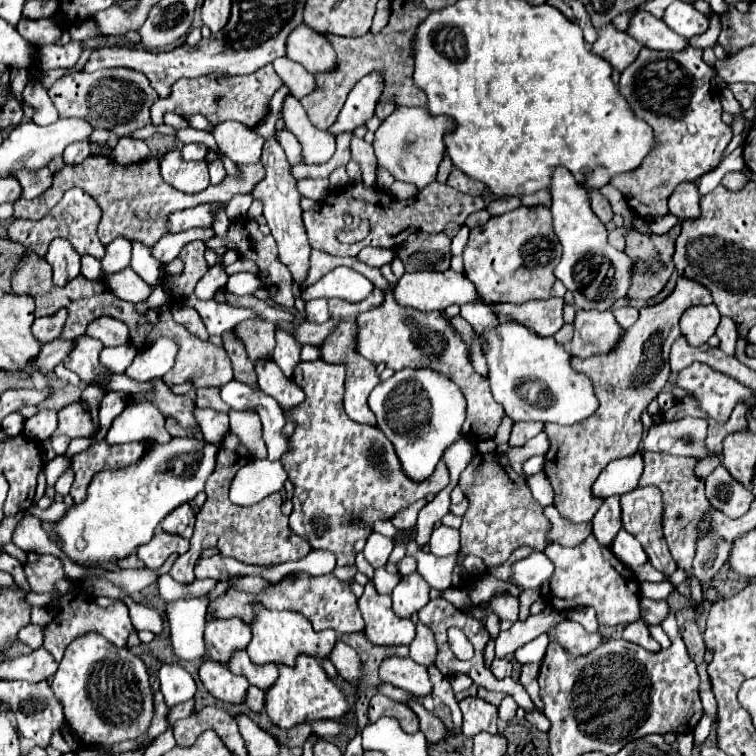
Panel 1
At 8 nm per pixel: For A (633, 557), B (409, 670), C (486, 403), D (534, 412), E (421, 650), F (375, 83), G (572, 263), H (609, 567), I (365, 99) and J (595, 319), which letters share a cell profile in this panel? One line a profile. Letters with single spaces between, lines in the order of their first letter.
A
B
C
D
E
F I
G
H
J

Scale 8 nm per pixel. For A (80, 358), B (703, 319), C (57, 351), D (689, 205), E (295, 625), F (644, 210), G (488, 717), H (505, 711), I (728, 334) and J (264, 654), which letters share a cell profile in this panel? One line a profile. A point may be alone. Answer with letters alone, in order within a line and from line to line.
A
B
C
D
E J
F
G
H
I

